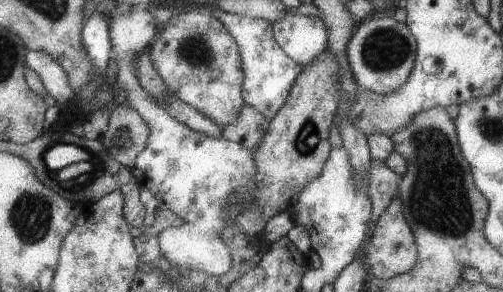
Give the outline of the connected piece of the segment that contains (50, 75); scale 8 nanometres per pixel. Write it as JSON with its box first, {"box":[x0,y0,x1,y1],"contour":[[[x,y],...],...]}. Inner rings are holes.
{"box":[24,50,74,103],"contour":[[[27,50],[24,55],[25,67],[34,70],[41,78],[46,94],[51,95],[58,103],[72,99],[74,90],[68,83],[65,71],[43,51]]]}

